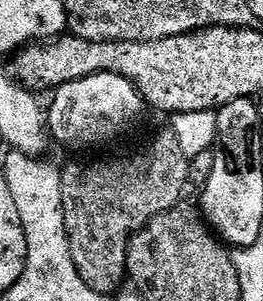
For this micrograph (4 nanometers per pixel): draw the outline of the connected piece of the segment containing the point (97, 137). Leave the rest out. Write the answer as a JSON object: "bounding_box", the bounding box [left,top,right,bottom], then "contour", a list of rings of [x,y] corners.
{"bounding_box":[48,75,144,149],"contour":[[[92,75],[53,90],[54,102],[48,105],[48,133],[70,149],[94,149],[122,137],[138,121],[144,102],[137,87],[120,75]]]}

